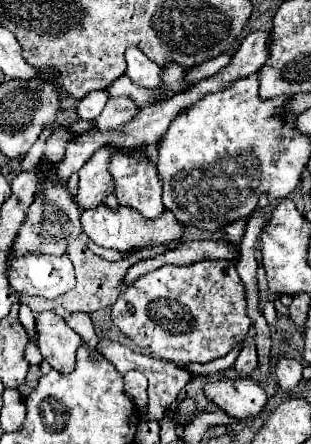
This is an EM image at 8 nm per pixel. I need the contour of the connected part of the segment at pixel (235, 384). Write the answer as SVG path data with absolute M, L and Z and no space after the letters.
M222 378L218 382L208 382L204 384L204 394L230 416L236 416L242 420L248 416L250 420L248 424L252 424L252 420L264 410L268 400L258 380L252 380L252 378L246 378L246 380Z

